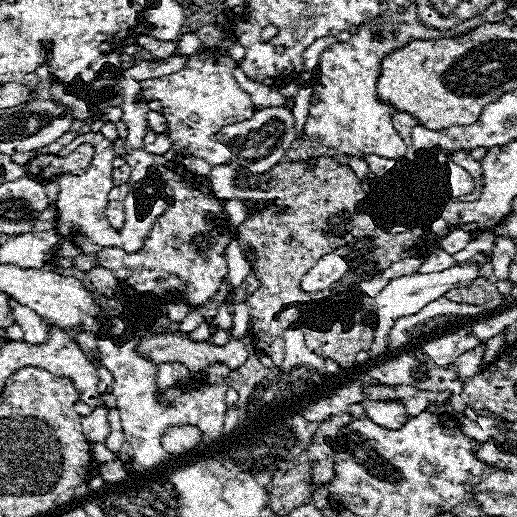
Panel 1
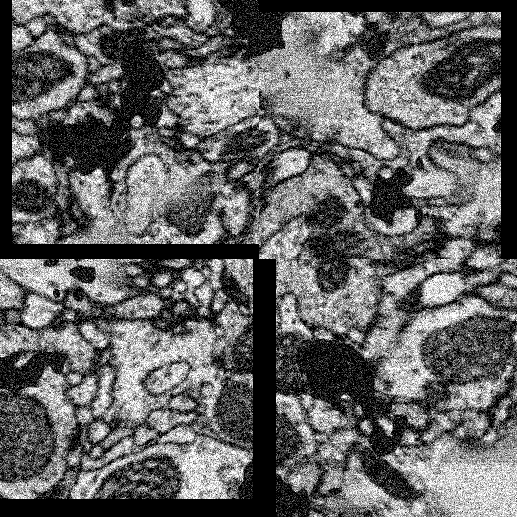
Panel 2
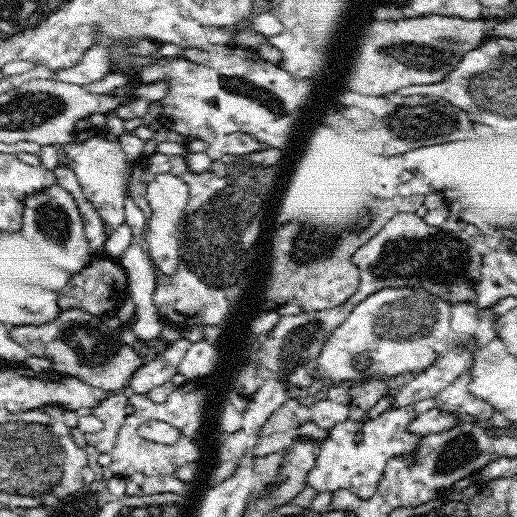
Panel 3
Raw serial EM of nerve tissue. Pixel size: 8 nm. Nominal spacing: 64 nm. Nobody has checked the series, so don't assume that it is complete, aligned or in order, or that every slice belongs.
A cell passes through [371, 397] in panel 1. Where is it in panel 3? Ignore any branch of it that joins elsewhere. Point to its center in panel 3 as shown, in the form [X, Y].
[367, 395]

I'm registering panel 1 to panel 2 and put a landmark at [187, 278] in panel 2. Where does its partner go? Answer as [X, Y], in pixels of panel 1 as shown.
[205, 323]

